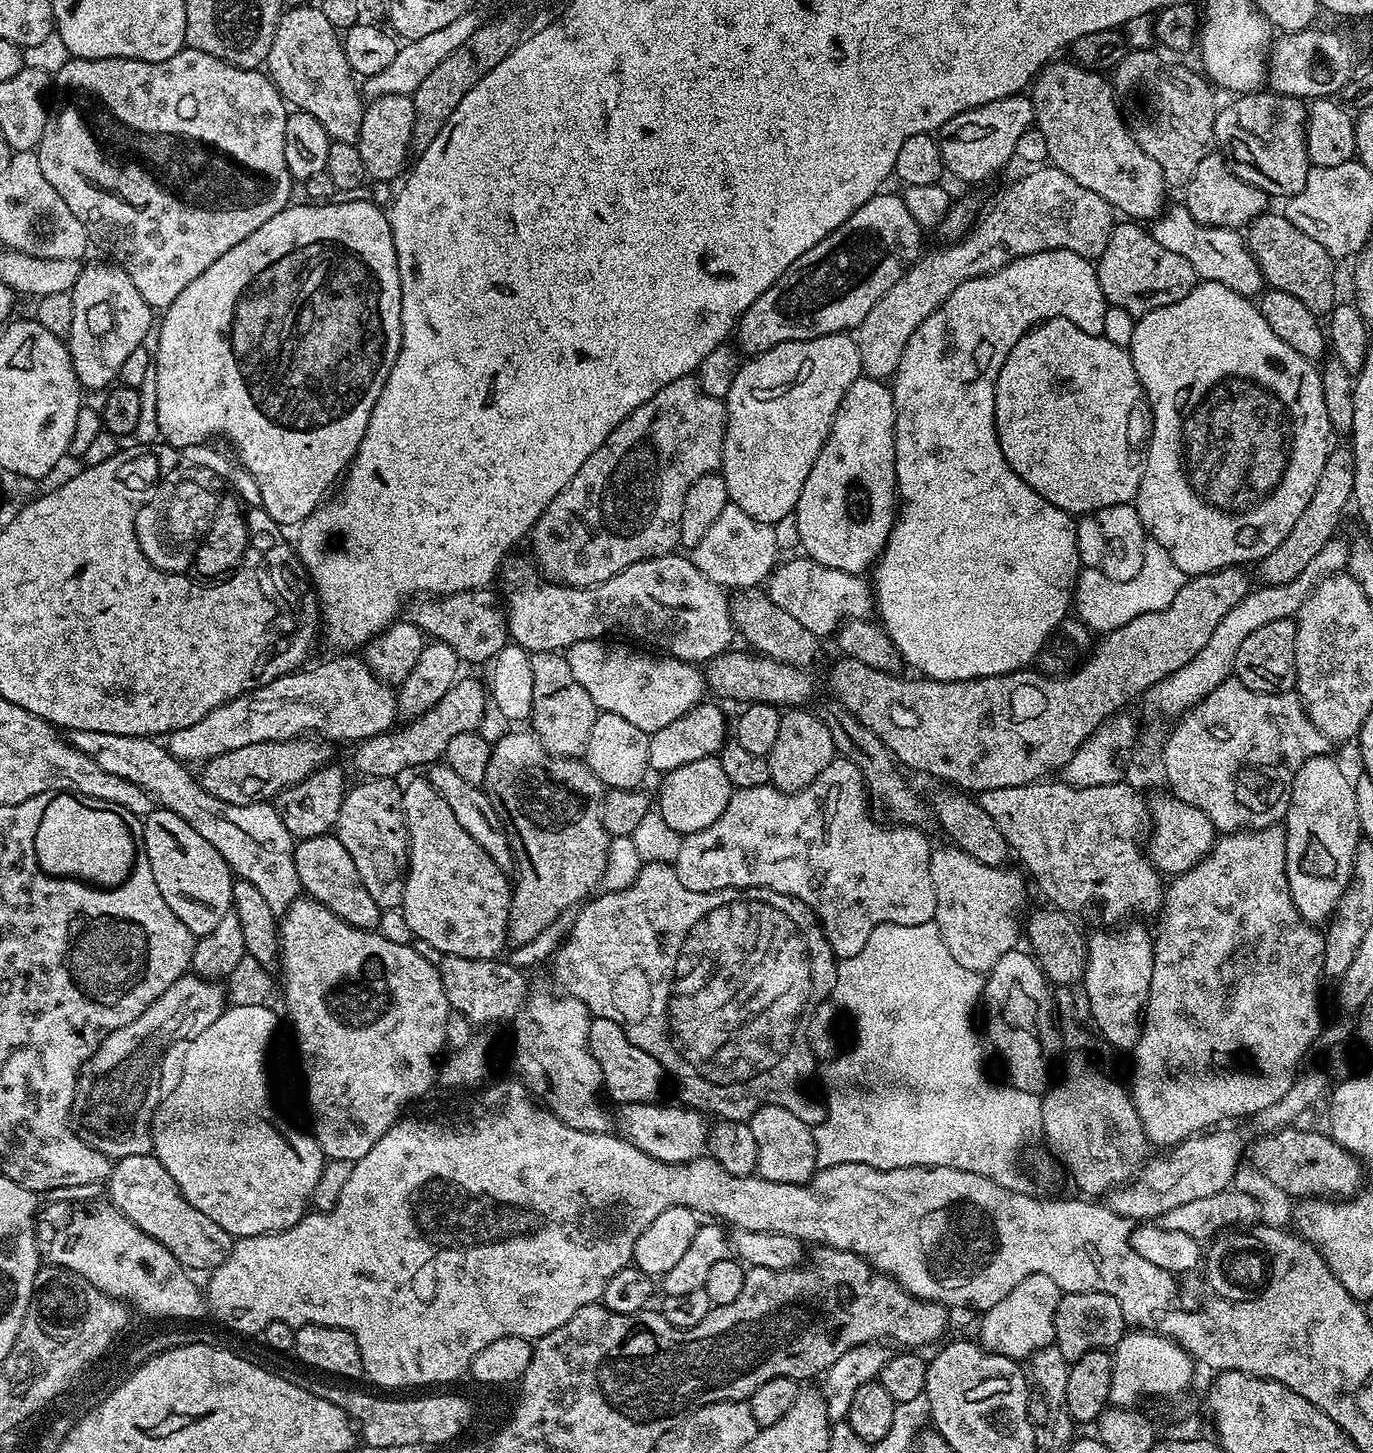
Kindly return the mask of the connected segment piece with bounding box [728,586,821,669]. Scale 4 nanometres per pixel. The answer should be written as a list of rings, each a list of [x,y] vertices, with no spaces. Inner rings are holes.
[[[763,587],[742,588],[731,593],[728,609],[732,615],[732,627],[745,640],[749,649],[755,650],[757,653],[763,654],[777,660],[783,664],[792,664],[796,668],[807,669],[808,664],[812,664],[816,660],[816,655],[820,652],[821,641],[810,630],[806,630],[806,626],[802,626],[802,622],[798,622],[791,614],[786,614],[786,610],[782,610],[782,606],[774,606],[774,602],[768,597],[767,591]]]

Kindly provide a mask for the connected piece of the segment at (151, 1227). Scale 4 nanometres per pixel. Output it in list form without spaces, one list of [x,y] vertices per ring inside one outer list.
[[[134,1154],[115,1161],[112,1175],[106,1181],[107,1199],[119,1212],[126,1214],[138,1230],[150,1234],[166,1248],[185,1269],[205,1268],[211,1270],[222,1266],[232,1253],[234,1238],[218,1222],[206,1218],[202,1210],[190,1206],[190,1202],[180,1193],[180,1188],[170,1178],[166,1166],[162,1166],[155,1154]]]

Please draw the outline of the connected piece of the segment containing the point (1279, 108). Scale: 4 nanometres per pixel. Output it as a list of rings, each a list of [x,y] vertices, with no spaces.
[[[1271,90],[1237,95],[1230,100],[1216,113],[1214,134],[1221,149],[1229,148],[1240,155],[1227,157],[1233,174],[1262,190],[1269,198],[1287,198],[1301,192],[1310,167],[1304,133],[1309,113],[1305,101],[1299,96],[1282,96]]]

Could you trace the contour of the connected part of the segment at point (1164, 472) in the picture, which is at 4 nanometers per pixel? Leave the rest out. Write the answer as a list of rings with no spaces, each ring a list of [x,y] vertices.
[[[1209,280],[1197,283],[1186,298],[1139,317],[1133,326],[1133,338],[1127,349],[1140,384],[1144,387],[1144,394],[1148,397],[1150,409],[1150,435],[1143,462],[1144,473],[1134,501],[1147,535],[1157,540],[1162,550],[1174,558],[1174,566],[1178,566],[1178,570],[1182,570],[1188,578],[1217,572],[1220,568],[1248,566],[1248,563],[1251,565],[1266,558],[1266,554],[1270,554],[1270,550],[1277,548],[1286,534],[1294,530],[1294,522],[1298,522],[1306,510],[1306,502],[1310,502],[1316,493],[1318,478],[1322,478],[1322,466],[1326,466],[1328,461],[1334,433],[1330,426],[1330,414],[1326,414],[1326,402],[1322,398],[1320,368],[1298,354],[1294,346],[1282,342],[1282,338],[1270,330],[1266,318],[1262,318],[1259,307],[1249,297],[1239,296],[1234,290]]]

